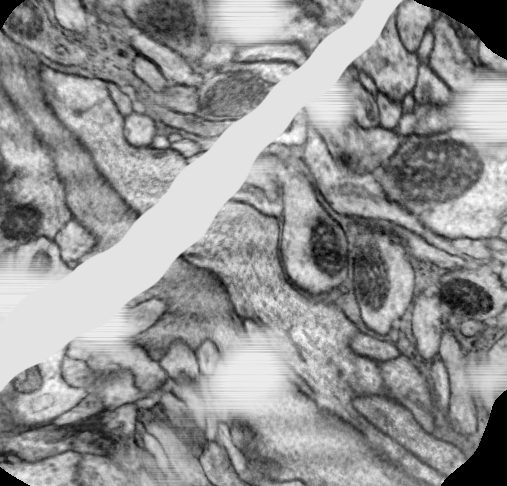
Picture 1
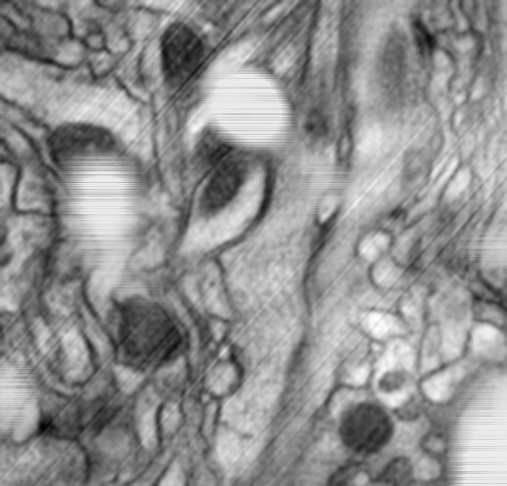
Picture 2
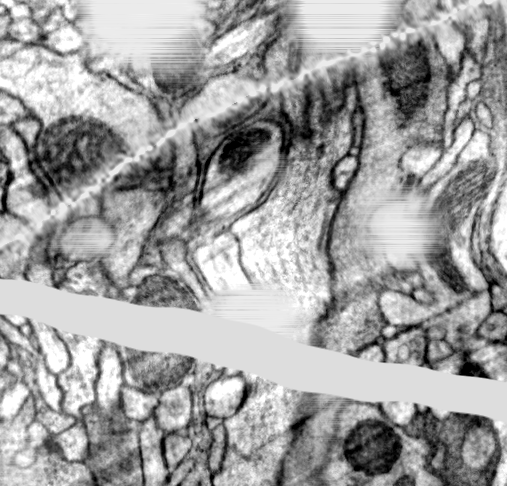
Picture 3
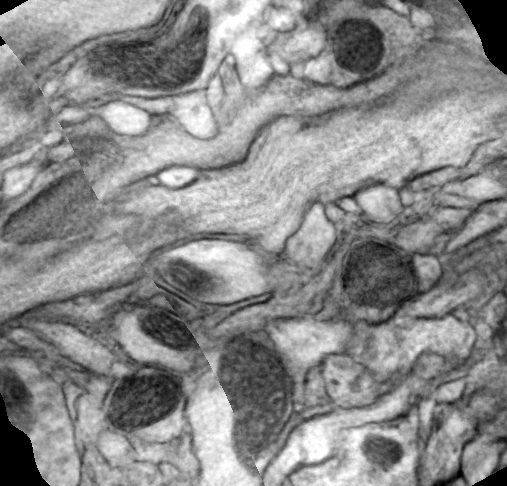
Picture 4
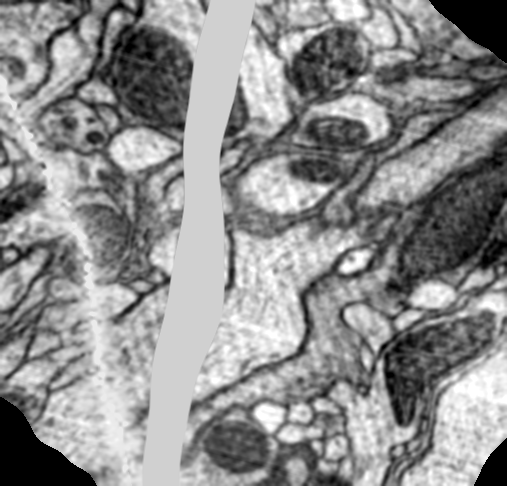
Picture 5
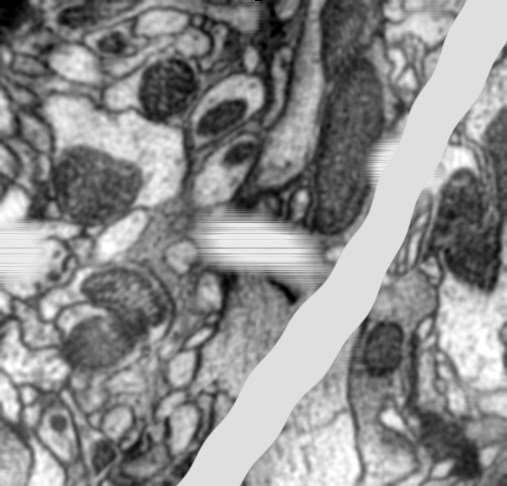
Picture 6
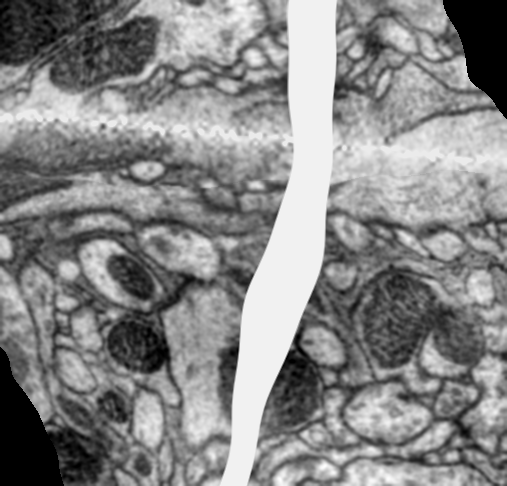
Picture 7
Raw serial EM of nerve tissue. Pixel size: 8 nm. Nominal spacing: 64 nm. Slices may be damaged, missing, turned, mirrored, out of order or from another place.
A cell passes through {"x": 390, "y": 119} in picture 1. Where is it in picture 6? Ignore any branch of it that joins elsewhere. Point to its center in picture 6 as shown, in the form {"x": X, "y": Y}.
{"x": 82, "y": 246}

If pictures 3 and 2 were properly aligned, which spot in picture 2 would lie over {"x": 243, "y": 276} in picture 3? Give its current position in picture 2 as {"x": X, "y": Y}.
{"x": 230, "y": 303}

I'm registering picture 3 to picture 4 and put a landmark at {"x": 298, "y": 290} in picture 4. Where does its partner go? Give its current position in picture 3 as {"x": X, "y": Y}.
{"x": 187, "y": 234}

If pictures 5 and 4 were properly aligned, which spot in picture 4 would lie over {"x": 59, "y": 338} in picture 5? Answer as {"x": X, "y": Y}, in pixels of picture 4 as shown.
{"x": 444, "y": 216}

